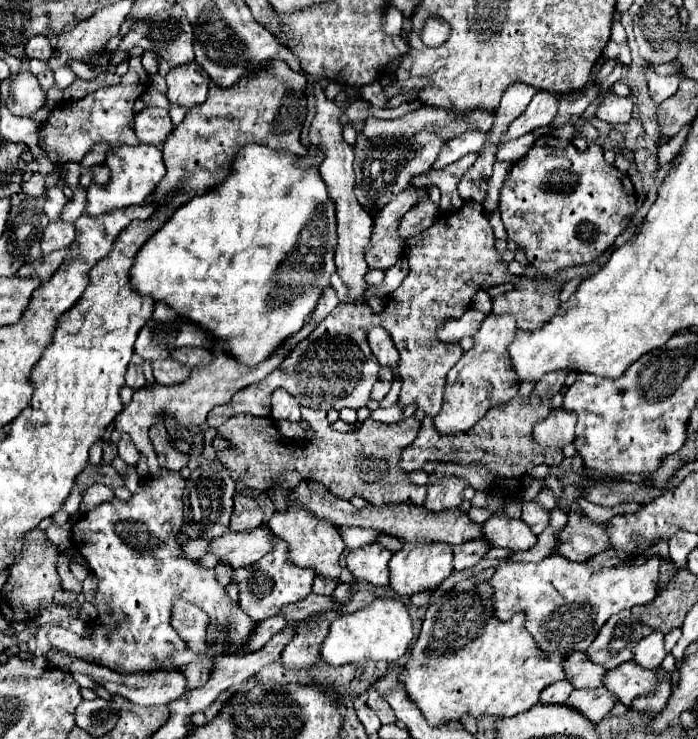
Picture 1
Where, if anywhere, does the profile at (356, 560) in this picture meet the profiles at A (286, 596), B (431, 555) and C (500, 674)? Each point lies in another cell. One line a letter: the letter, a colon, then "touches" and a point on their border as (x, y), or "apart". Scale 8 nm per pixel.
A: apart
B: touches (388, 568)
C: apart

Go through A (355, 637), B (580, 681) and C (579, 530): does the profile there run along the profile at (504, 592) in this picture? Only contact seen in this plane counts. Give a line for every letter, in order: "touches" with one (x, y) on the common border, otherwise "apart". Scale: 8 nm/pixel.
A: apart
B: touches (576, 651)
C: touches (571, 559)

